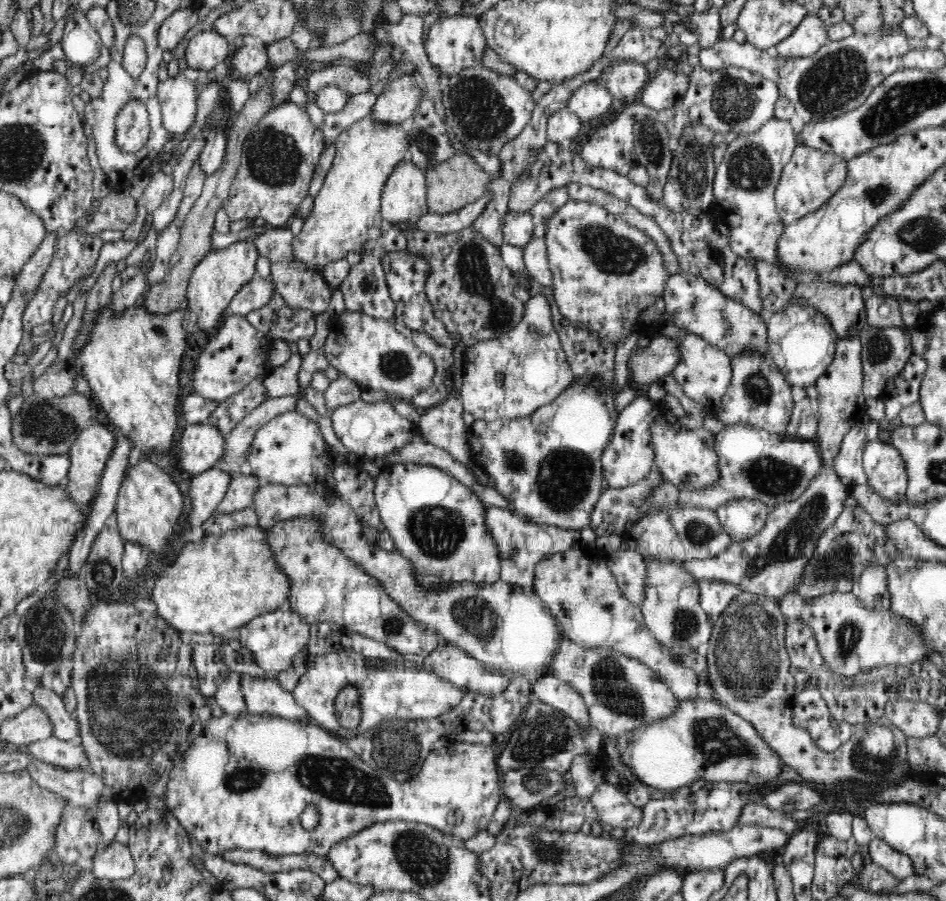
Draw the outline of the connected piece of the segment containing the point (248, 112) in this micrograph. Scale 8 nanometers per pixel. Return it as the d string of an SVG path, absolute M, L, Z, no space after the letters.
M272 78L268 79L265 86L254 97L245 102L241 111L237 114L236 121L230 127L229 134L226 134L226 150L222 164L206 177L202 194L193 204L190 212L186 215L185 221L180 229L180 238L176 252L171 256L168 272L164 277L164 281L156 286L148 288L146 300L143 306L146 311L154 312L154 315L168 315L174 311L186 311L187 306L187 287L190 283L190 276L194 267L208 254L212 249L212 232L214 232L214 217L216 212L222 206L222 203L230 192L230 187L241 162L241 154L243 151L244 141L252 127L264 115L266 115L274 101L274 91L272 91Z

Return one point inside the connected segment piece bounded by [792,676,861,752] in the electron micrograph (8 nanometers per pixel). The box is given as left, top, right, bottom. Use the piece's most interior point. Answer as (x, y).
(810, 712)

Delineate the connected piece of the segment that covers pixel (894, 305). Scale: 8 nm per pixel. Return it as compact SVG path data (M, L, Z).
M873 295L865 301L867 323L872 327L900 327L908 331L901 316L900 302L892 296Z

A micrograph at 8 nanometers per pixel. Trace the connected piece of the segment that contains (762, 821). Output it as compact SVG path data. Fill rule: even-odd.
M750 803L742 808L742 815L738 817L738 826L754 825L760 827L772 827L785 831L790 837L794 836L802 825L793 820L788 814L770 810L759 803Z

